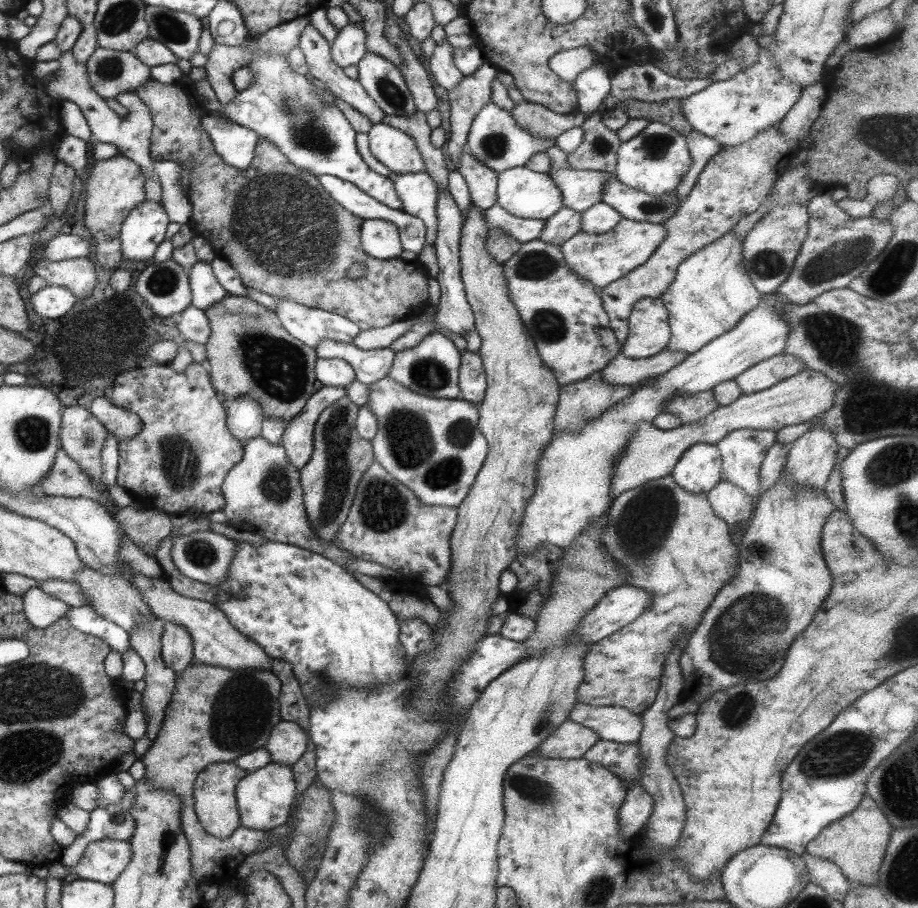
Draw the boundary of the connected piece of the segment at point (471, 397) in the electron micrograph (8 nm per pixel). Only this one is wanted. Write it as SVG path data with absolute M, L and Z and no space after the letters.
M460 352L458 370L459 396L465 402L478 405L485 396L486 380L478 353Z

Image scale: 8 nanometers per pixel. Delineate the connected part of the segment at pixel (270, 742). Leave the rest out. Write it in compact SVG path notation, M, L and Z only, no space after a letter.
M281 720L271 729L264 750L273 764L293 766L305 753L308 740L298 724Z

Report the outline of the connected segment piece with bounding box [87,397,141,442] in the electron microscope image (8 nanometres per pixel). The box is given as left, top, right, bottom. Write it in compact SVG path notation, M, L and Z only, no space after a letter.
M103 397L91 401L87 410L105 427L107 432L113 435L116 442L132 438L141 430L141 421L137 415L113 406Z

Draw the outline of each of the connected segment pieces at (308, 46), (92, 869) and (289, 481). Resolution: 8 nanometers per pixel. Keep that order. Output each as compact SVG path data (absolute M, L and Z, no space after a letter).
M311 23L301 31L298 38L298 47L301 49L303 59L307 64L308 74L313 78L317 78L319 82L323 82L323 86L332 92L334 96L343 100L345 104L349 104L351 108L361 112L363 116L367 116L372 124L381 122L381 118L385 115L384 112L374 103L374 100L364 91L364 88L360 85L358 80L353 80L345 74L342 68L337 67L333 61L331 61L330 43L311 26Z
M99 840L86 844L80 861L75 866L64 866L67 874L74 874L79 880L99 882L103 885L111 885L121 871L129 864L131 858L130 844L121 840Z
M259 436L248 439L244 447L242 447L242 451L241 460L233 468L230 468L220 486L224 498L222 511L225 515L226 523L231 528L258 534L267 541L289 543L290 545L301 547L309 552L320 554L341 566L344 566L347 559L354 557L346 550L339 550L327 542L321 542L321 538L317 538L313 534L313 527L310 525L304 509L300 472L287 460L284 448L280 444L269 444L264 438Z

